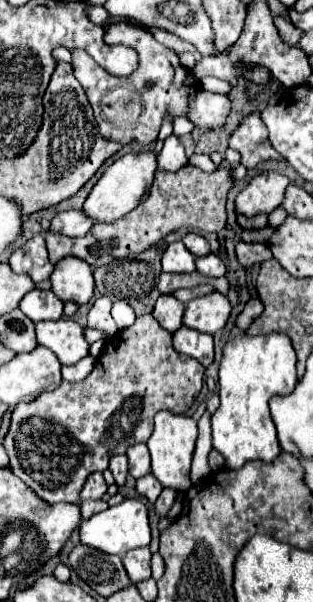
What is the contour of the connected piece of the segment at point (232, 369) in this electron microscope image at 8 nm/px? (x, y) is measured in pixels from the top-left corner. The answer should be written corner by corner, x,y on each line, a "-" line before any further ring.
287,334
269,336
241,336
229,342
223,350
219,368
219,398
221,404
211,416
213,448
225,458
227,468
239,470
245,462
261,460
273,462
281,454
275,424
269,414
269,400
273,396
291,394
297,384
295,350

